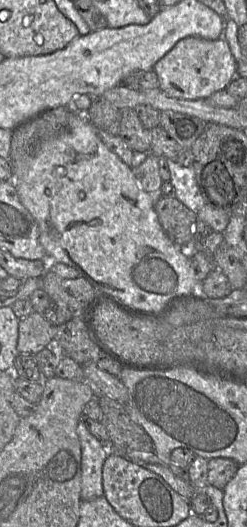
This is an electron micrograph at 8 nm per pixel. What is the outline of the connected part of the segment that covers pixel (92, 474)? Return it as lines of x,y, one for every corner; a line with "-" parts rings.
82,418
77,425
81,457
81,499
92,501
104,495
102,469
109,450
86,428

